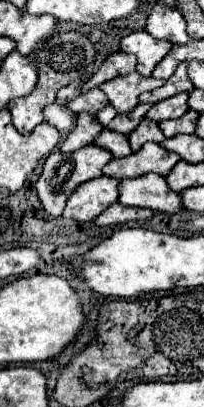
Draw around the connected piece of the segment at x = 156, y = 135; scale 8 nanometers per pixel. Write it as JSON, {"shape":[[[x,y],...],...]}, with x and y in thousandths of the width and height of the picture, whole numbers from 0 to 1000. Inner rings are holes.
{"shape":[[[721,287],[681,302],[681,312],[672,312],[662,322],[632,327],[632,351],[642,351],[642,366],[652,366],[652,371],[681,371],[691,356],[721,351],[721,346],[789,351],[799,342],[809,342],[809,332],[799,332],[789,317],[770,312],[770,302],[740,297],[740,292],[721,292]]]}

